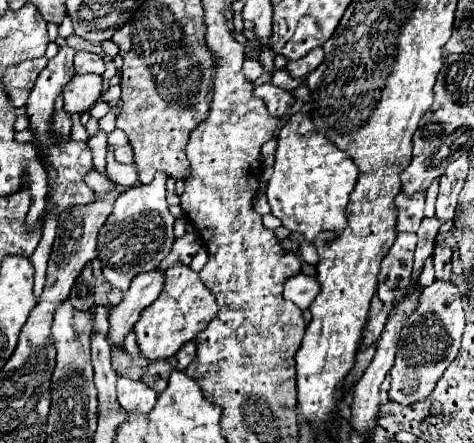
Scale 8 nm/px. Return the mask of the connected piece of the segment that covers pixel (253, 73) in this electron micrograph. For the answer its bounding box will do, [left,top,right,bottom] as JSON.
[244,59,264,81]

